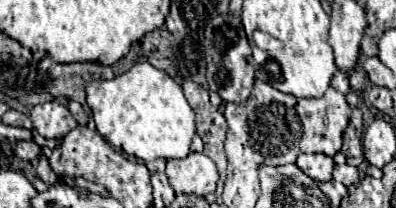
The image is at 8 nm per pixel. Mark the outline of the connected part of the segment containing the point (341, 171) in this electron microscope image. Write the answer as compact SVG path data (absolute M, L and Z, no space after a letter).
M349 164L335 165L332 178L340 180L346 187L356 185L359 182L358 169Z

